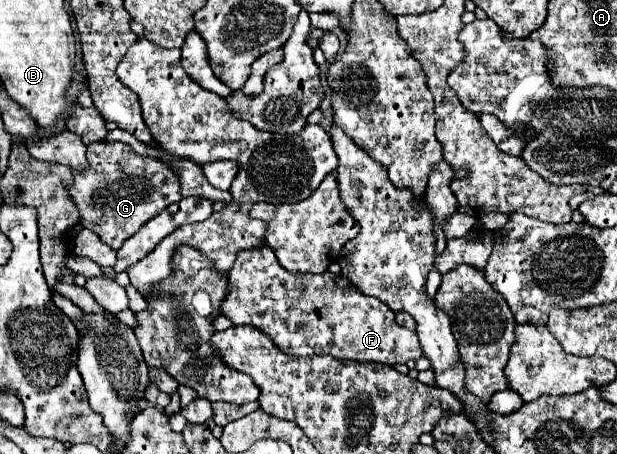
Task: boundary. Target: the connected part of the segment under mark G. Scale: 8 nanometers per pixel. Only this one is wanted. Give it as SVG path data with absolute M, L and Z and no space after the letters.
M94 142L88 146L86 156L88 166L84 170L72 168L74 180L68 184L68 192L80 212L80 224L100 236L112 250L120 250L124 240L134 236L140 226L182 200L180 180L172 166L158 158L140 156L124 142Z

